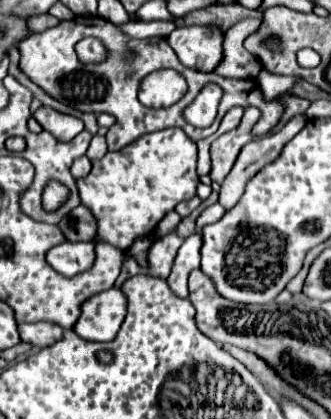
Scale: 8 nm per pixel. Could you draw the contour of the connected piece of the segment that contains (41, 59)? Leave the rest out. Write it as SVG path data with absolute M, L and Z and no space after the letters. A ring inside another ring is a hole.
M74 17L70 21L62 21L60 25L56 25L52 29L46 29L44 33L34 33L26 41L22 41L18 49L20 49L20 69L38 87L42 87L48 95L52 95L54 99L58 99L58 101L62 101L62 103L66 103L66 105L70 105L70 107L74 107L78 111L110 113L110 115L116 117L116 125L112 125L112 131L108 131L108 137L106 137L108 139L108 151L120 151L126 145L134 143L140 135L162 131L162 129L168 129L168 127L180 127L192 141L200 141L200 139L212 135L218 129L220 119L224 117L224 113L228 109L232 109L236 105L246 107L240 125L236 129L224 133L222 137L218 137L212 143L212 149L210 149L210 157L212 157L210 179L216 181L216 183L222 183L224 181L224 177L232 169L232 165L234 165L240 149L248 141L252 141L254 135L261 135L272 131L272 127L278 121L282 121L284 117L290 117L290 115L296 115L296 113L304 113L308 109L308 101L306 99L300 99L300 97L294 97L294 95L286 95L282 99L284 101L284 113L282 113L280 101L278 99L272 99L270 103L266 103L262 99L260 87L254 81L250 81L250 79L248 81L222 79L216 73L196 73L192 69L186 69L178 61L178 57L174 57L174 51L170 49L170 45L166 43L164 37L158 39L156 43L154 41L148 41L148 39L130 39L130 37L124 37L124 33L120 33L118 27L114 27L112 23L104 21L102 17ZM90 35L102 39L102 43L110 51L108 59L104 61L104 69L100 69L100 65L82 65L76 59L76 51L74 51L76 41L80 41L84 37L90 37ZM158 69L176 69L188 81L188 93L186 93L186 97L180 103L176 103L176 105L172 105L168 109L148 109L148 107L144 107L138 101L138 85L140 85L140 81L148 73L158 71ZM206 83L221 85L220 87L224 90L224 95L220 99L216 121L208 129L198 129L198 127L192 127L192 125L188 125L184 121L182 111L194 101L194 97L197 96ZM248 105L254 105L260 111L258 109L252 109ZM258 117L260 117L260 122L254 126L254 123L258 121Z

